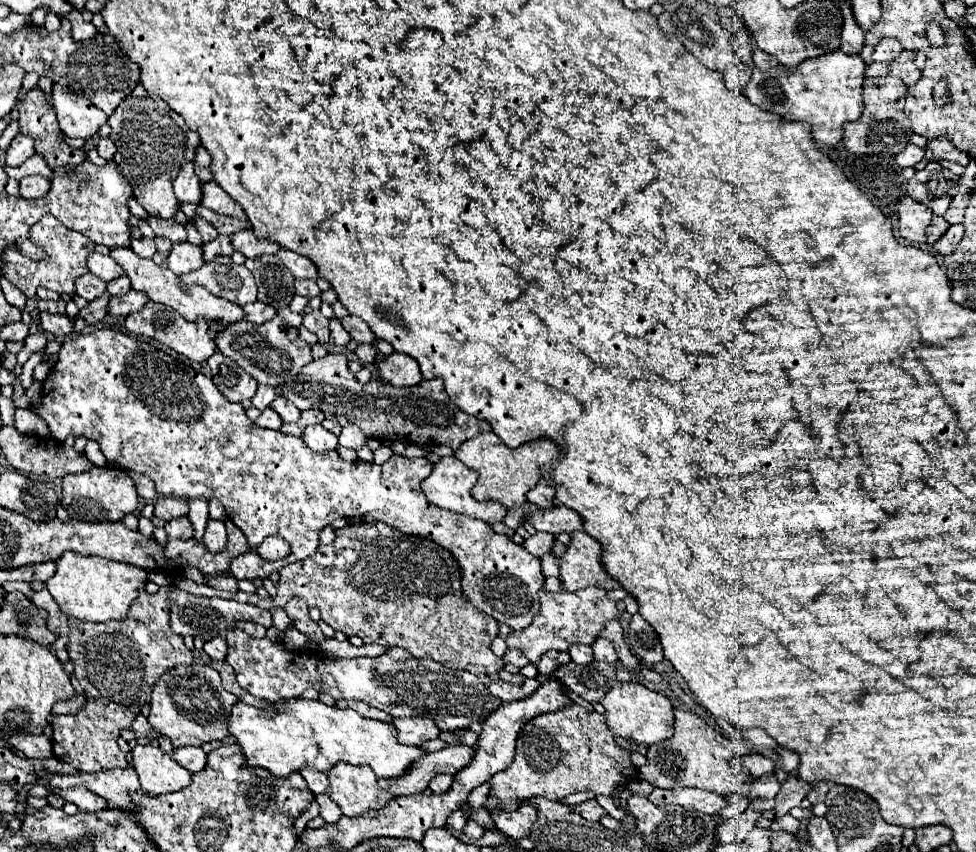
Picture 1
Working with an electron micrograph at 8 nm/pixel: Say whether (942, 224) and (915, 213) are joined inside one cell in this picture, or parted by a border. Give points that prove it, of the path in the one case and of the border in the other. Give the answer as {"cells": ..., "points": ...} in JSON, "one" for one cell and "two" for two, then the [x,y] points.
{"cells":"two","points":[[925,245],[927,241],[926,229],[927,226],[929,226],[930,224],[932,215]]}

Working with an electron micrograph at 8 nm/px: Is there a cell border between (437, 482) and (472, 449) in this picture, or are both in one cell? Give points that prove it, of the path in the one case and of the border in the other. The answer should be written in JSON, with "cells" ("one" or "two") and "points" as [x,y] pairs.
{"cells":"two","points":[[454,455],[469,466],[469,468],[473,468],[473,470],[478,472],[479,479],[472,489],[473,496],[480,501],[494,500],[508,509]]}

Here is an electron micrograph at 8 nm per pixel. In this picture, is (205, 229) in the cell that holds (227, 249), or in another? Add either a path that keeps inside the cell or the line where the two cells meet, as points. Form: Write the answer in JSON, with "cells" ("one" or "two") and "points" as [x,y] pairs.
{"cells":"two","points":[[204,244],[207,244],[207,242],[211,242],[211,240],[215,240],[215,238],[217,238],[218,235]]}

